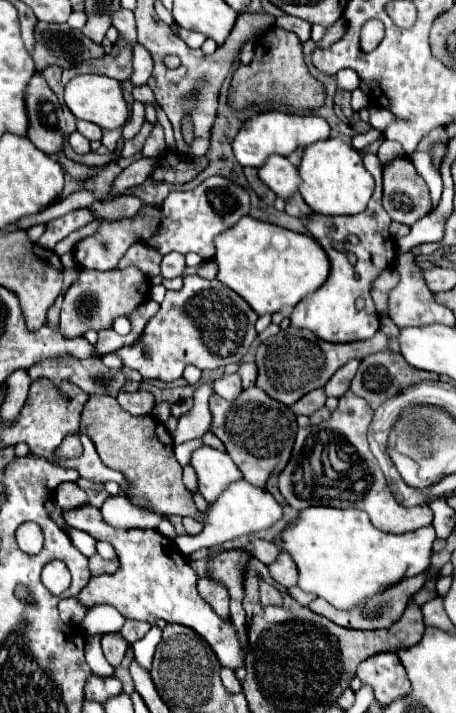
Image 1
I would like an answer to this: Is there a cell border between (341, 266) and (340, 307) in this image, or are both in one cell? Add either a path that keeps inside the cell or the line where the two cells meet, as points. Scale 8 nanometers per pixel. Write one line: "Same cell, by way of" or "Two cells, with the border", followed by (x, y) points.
Same cell, by way of (345, 286)

